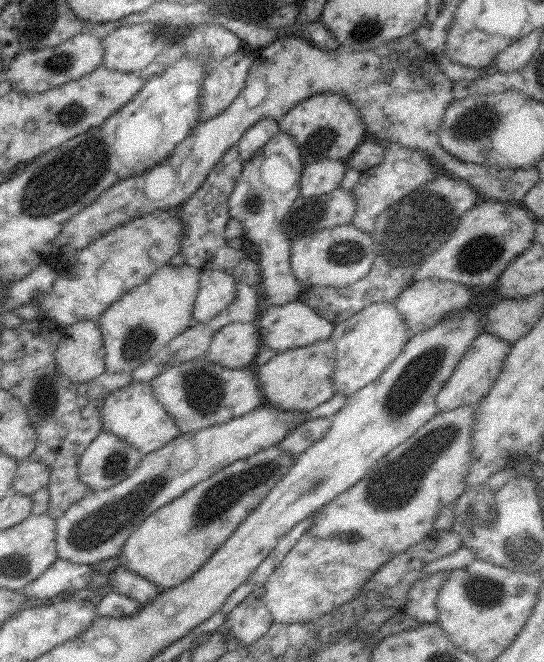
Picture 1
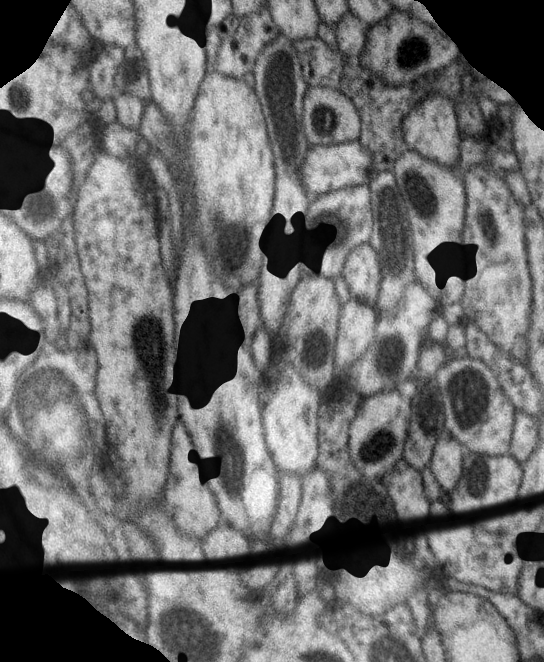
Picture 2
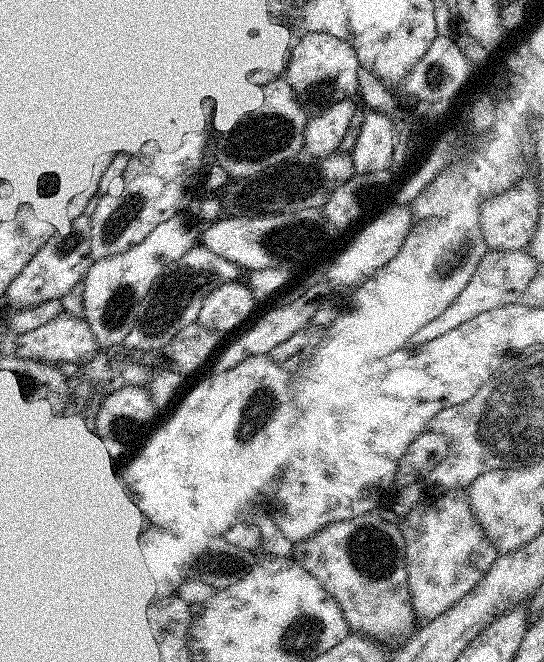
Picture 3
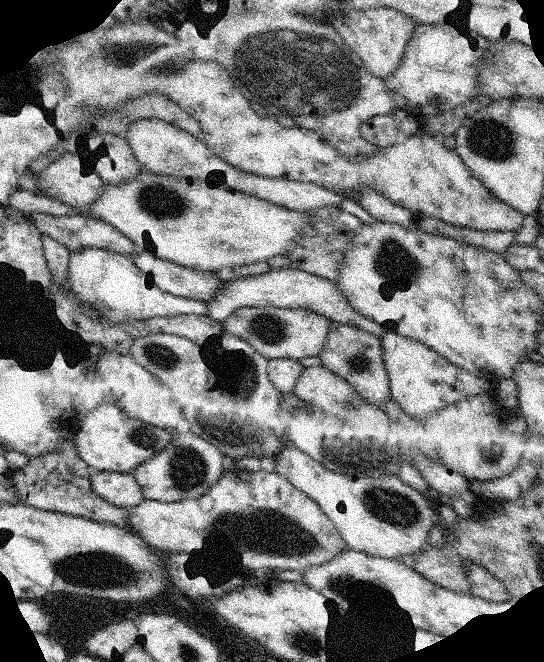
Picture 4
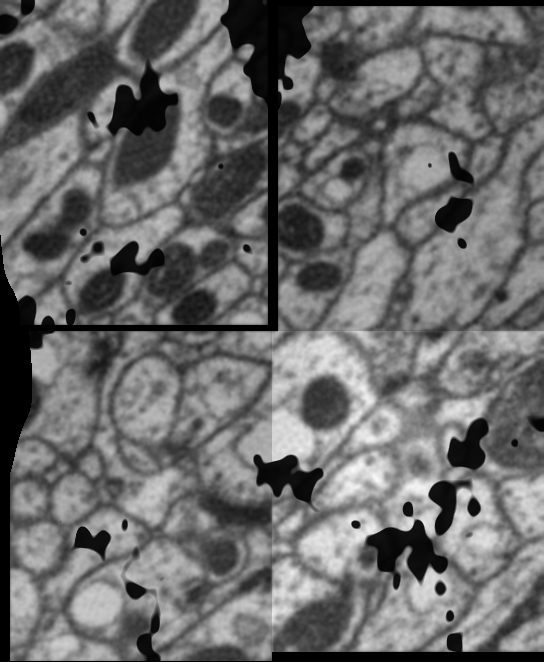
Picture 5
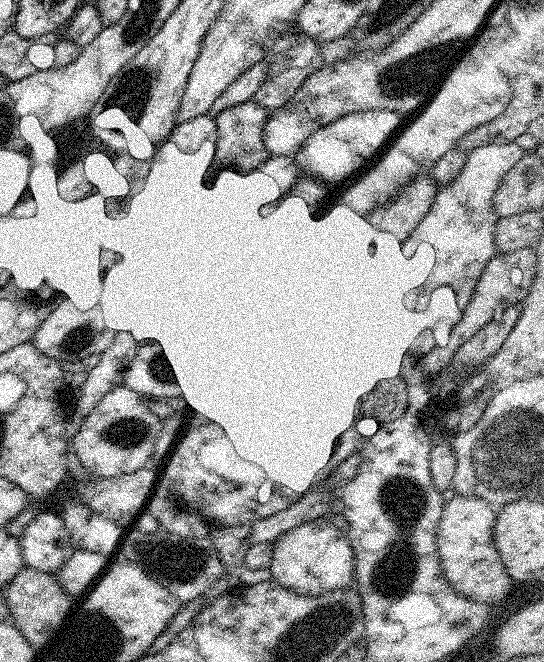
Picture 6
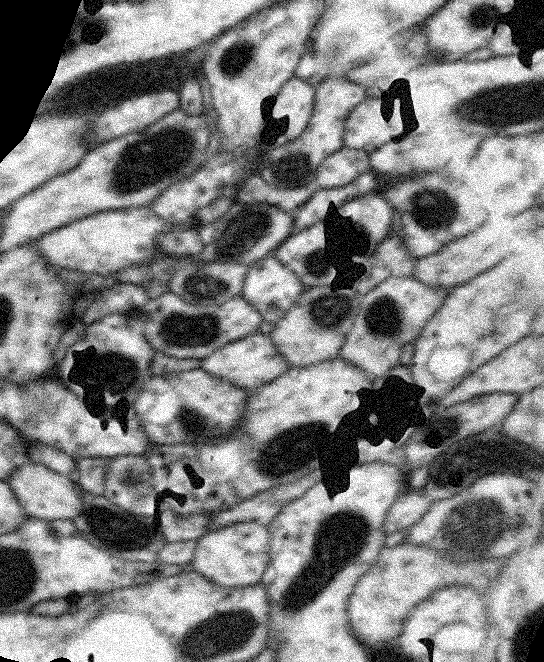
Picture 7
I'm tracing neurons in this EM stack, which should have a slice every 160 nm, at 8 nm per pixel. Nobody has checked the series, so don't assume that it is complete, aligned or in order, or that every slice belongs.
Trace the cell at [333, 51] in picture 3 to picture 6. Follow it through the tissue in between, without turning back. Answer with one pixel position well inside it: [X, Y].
[240, 150]

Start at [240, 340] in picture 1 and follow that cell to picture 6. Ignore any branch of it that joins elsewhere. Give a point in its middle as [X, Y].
[167, 370]

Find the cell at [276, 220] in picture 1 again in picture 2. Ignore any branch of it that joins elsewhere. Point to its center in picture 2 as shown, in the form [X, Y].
[475, 412]

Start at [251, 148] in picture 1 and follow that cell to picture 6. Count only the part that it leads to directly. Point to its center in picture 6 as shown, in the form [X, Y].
[242, 91]

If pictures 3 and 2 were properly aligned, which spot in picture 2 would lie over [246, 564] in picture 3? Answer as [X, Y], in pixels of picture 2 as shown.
[112, 107]

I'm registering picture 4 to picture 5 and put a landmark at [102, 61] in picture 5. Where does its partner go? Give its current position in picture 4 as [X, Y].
[193, 613]

